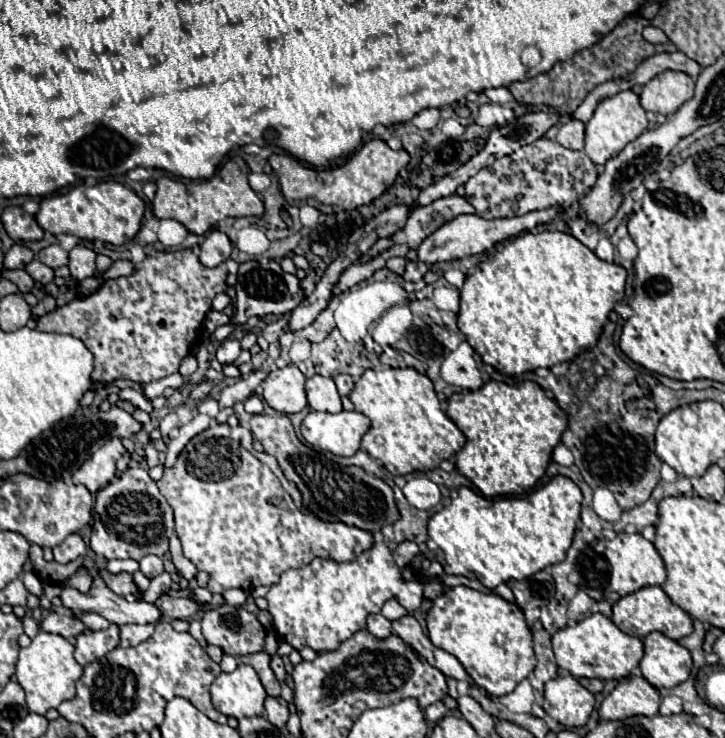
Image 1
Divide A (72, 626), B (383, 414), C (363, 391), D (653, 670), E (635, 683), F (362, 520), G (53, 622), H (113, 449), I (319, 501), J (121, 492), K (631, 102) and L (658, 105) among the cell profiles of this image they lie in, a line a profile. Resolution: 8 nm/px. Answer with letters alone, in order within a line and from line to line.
A G
B C
D
E
F I
H
J
K
L

